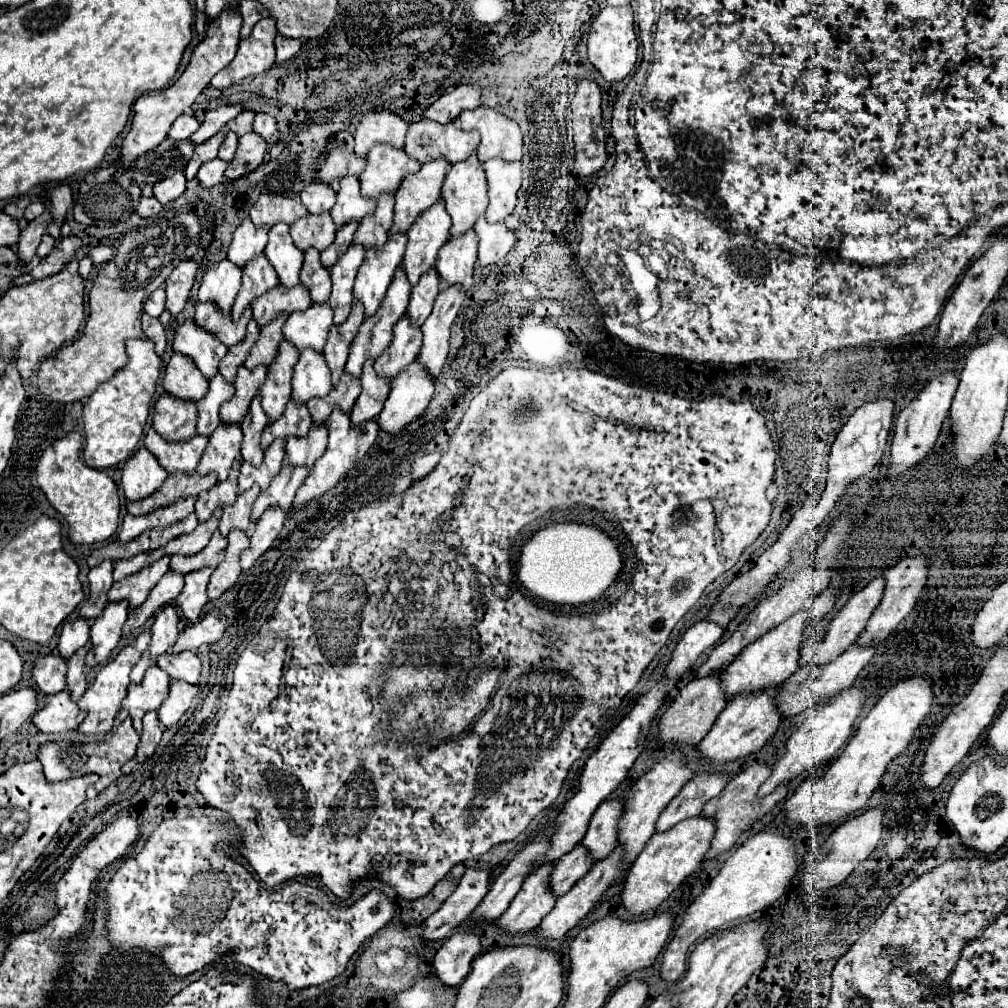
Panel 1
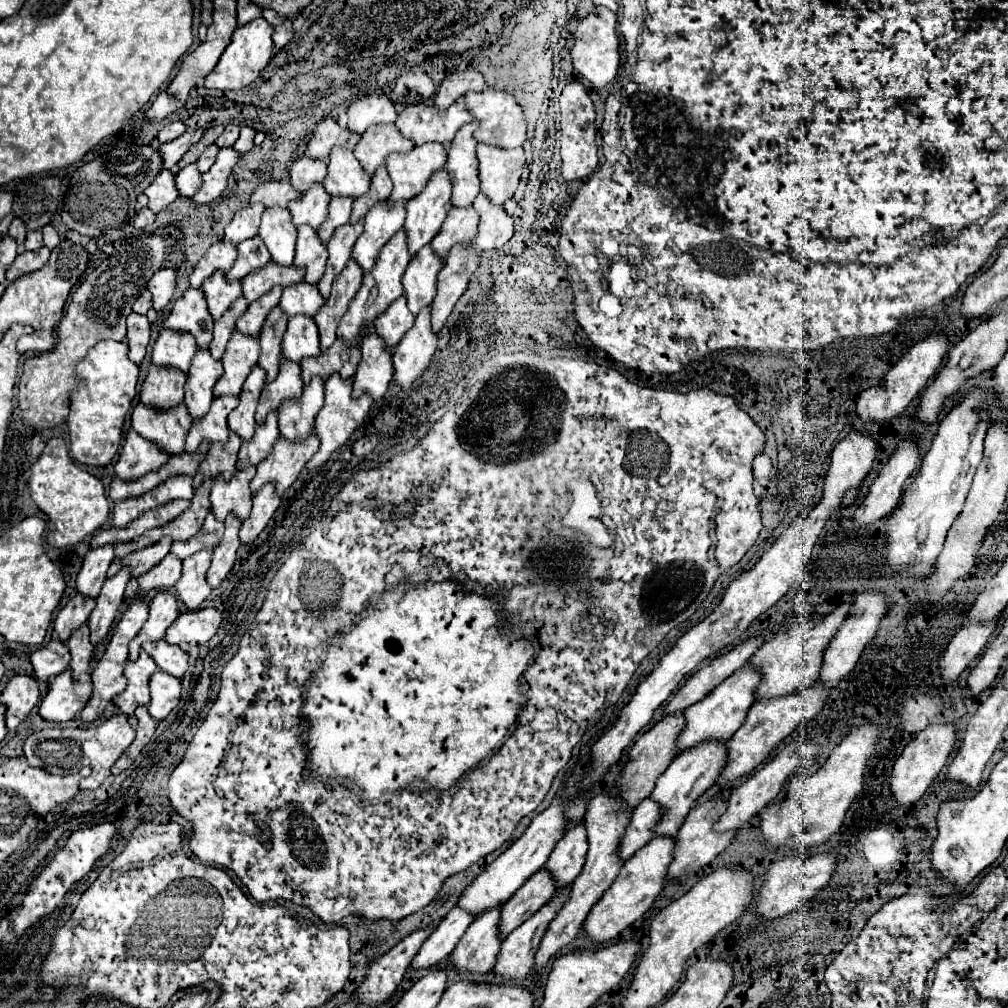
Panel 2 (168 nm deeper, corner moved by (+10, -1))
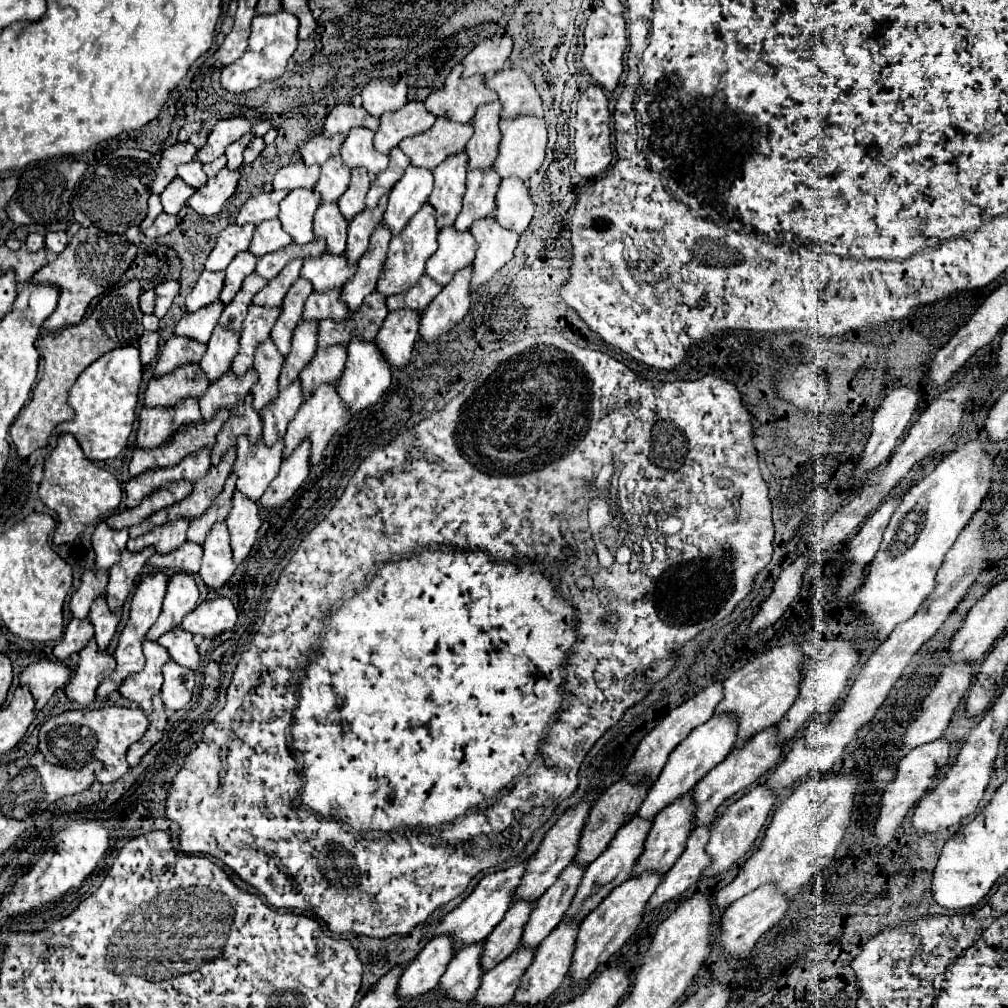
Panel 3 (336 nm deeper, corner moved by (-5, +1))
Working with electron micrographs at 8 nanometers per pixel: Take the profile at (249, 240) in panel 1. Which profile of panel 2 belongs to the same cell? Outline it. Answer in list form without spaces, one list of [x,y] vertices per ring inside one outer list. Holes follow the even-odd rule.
[[[248,205],[242,207],[234,213],[232,221],[226,225],[224,229],[224,241],[232,241],[232,243],[240,243],[248,237],[258,235],[258,225],[260,225],[260,215],[264,211],[264,205]]]

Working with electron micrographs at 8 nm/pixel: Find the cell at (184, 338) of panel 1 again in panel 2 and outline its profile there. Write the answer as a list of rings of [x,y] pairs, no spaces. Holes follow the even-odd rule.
[[[188,289],[174,303],[170,315],[164,321],[164,327],[194,333],[198,347],[206,347],[208,341],[212,341],[212,315],[208,313],[202,289]]]

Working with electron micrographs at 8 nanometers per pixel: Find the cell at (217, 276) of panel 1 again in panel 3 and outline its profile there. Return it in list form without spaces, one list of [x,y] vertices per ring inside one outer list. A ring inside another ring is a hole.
[[[229,225],[227,229],[223,229],[217,239],[215,249],[211,251],[211,255],[205,263],[205,269],[207,271],[223,271],[237,253],[249,249],[253,229],[255,227],[251,227],[251,225],[243,225],[243,227]]]

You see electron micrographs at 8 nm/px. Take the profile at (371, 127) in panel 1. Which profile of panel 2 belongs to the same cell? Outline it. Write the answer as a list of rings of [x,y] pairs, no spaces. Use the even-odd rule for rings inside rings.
[[[366,95],[356,99],[348,107],[348,129],[356,133],[364,133],[368,125],[374,123],[394,123],[396,121],[396,109],[394,103],[386,95]]]

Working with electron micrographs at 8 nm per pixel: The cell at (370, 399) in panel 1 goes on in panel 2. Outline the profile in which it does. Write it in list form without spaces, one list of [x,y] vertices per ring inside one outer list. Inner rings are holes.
[[[368,333],[362,339],[362,359],[354,375],[354,393],[372,393],[374,399],[380,399],[386,393],[392,375],[392,353],[378,333]]]

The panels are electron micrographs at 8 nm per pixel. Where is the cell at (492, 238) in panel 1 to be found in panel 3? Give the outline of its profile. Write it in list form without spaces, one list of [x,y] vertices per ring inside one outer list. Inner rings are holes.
[[[515,177],[501,179],[495,201],[497,201],[497,211],[495,211],[497,223],[521,235],[531,223],[533,213],[535,213],[535,205],[525,185]]]

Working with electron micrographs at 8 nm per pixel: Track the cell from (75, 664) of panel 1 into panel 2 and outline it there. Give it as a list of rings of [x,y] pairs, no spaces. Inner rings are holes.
[[[88,623],[80,625],[68,639],[68,647],[70,647],[70,653],[72,653],[72,661],[70,661],[70,667],[72,667],[72,675],[74,679],[78,679],[90,665],[90,659],[92,659],[92,653],[94,653],[94,645],[90,643],[90,631],[88,631]]]

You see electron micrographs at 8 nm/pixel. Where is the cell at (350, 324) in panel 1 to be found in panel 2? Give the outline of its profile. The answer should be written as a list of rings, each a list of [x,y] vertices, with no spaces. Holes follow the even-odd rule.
[[[350,259],[348,265],[344,267],[344,271],[340,273],[340,277],[336,277],[336,281],[332,285],[332,293],[326,299],[326,303],[320,307],[320,313],[316,313],[314,319],[320,329],[322,351],[328,349],[336,341],[338,321],[348,311],[352,297],[358,293],[360,285],[362,285],[362,275],[364,273],[362,273],[360,265],[354,259]]]

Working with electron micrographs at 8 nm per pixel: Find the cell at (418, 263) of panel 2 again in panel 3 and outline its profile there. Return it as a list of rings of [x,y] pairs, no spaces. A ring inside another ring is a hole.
[[[445,227],[437,237],[437,251],[427,259],[425,273],[445,287],[457,271],[471,265],[475,259],[477,243],[469,231],[459,233],[453,227]]]

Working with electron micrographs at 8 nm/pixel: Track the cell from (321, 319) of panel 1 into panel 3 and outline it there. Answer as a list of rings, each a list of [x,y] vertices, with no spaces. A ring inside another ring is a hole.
[[[323,253],[317,259],[305,259],[301,269],[301,277],[311,281],[313,291],[317,293],[343,289],[343,283],[347,283],[347,279],[351,279],[353,273],[355,267],[347,267],[345,255],[333,257],[327,253]]]

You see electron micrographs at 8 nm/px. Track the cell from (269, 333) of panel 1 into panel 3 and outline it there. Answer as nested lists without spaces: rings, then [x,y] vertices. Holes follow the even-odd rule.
[[[295,259],[291,261],[281,273],[277,279],[271,279],[267,283],[267,287],[263,291],[259,291],[255,297],[253,297],[253,303],[259,305],[259,307],[281,307],[289,287],[295,283],[295,279],[299,277],[299,271],[301,271],[301,259]]]

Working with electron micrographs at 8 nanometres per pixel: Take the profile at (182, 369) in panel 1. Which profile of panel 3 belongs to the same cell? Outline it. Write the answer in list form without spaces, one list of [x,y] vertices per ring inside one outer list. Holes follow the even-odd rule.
[[[215,303],[215,305],[203,307],[195,313],[185,313],[175,327],[175,335],[183,335],[187,339],[207,343],[207,339],[211,339],[211,333],[219,321],[223,307],[225,307],[223,303]]]

